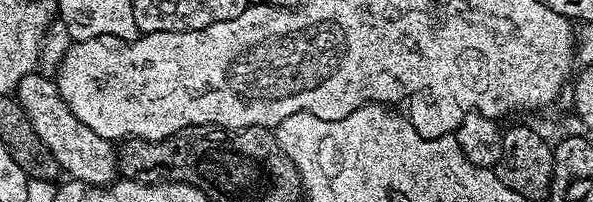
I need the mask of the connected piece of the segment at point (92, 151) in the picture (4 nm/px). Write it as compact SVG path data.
M37 71L24 75L17 87L16 99L24 115L28 115L28 123L32 123L36 135L40 135L48 151L56 155L58 168L67 178L83 181L85 185L100 186L109 185L115 180L118 173L118 154L115 146L108 139L96 135L92 127L80 123L76 115L72 115L72 107L64 103L57 80L45 77Z

